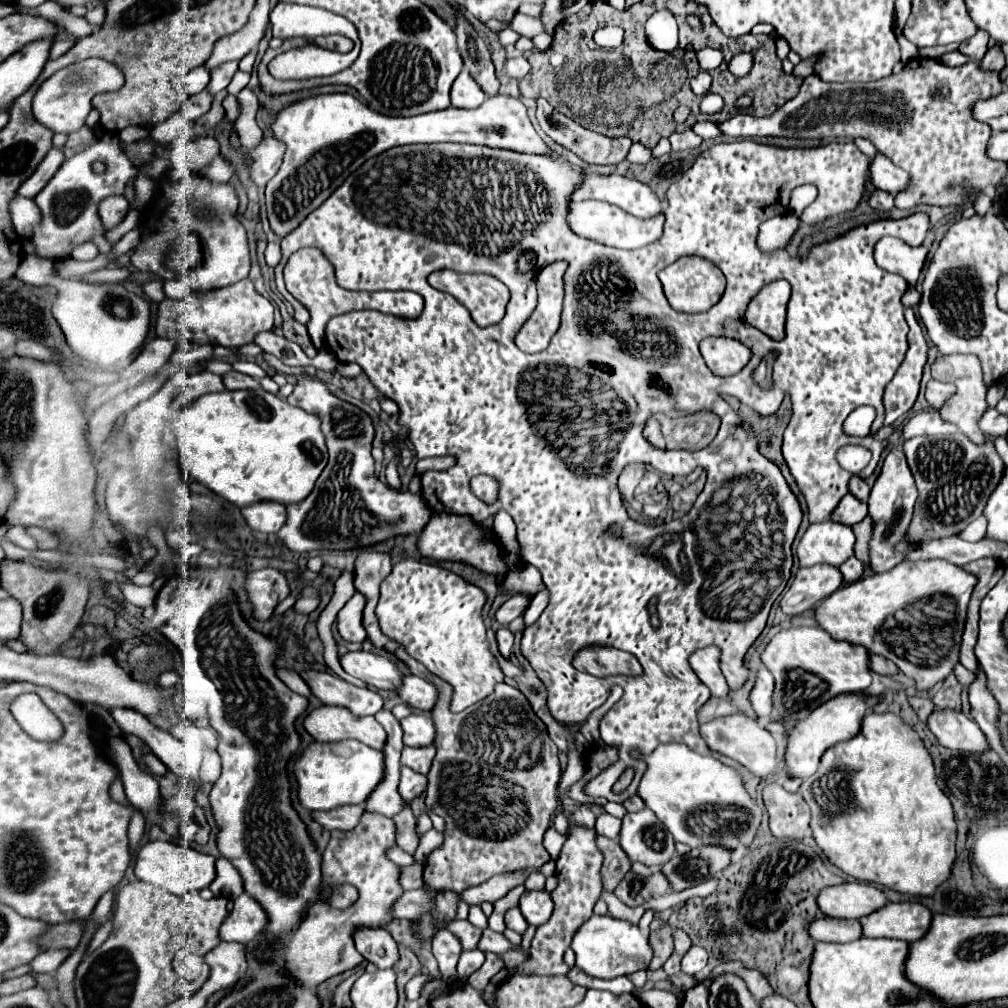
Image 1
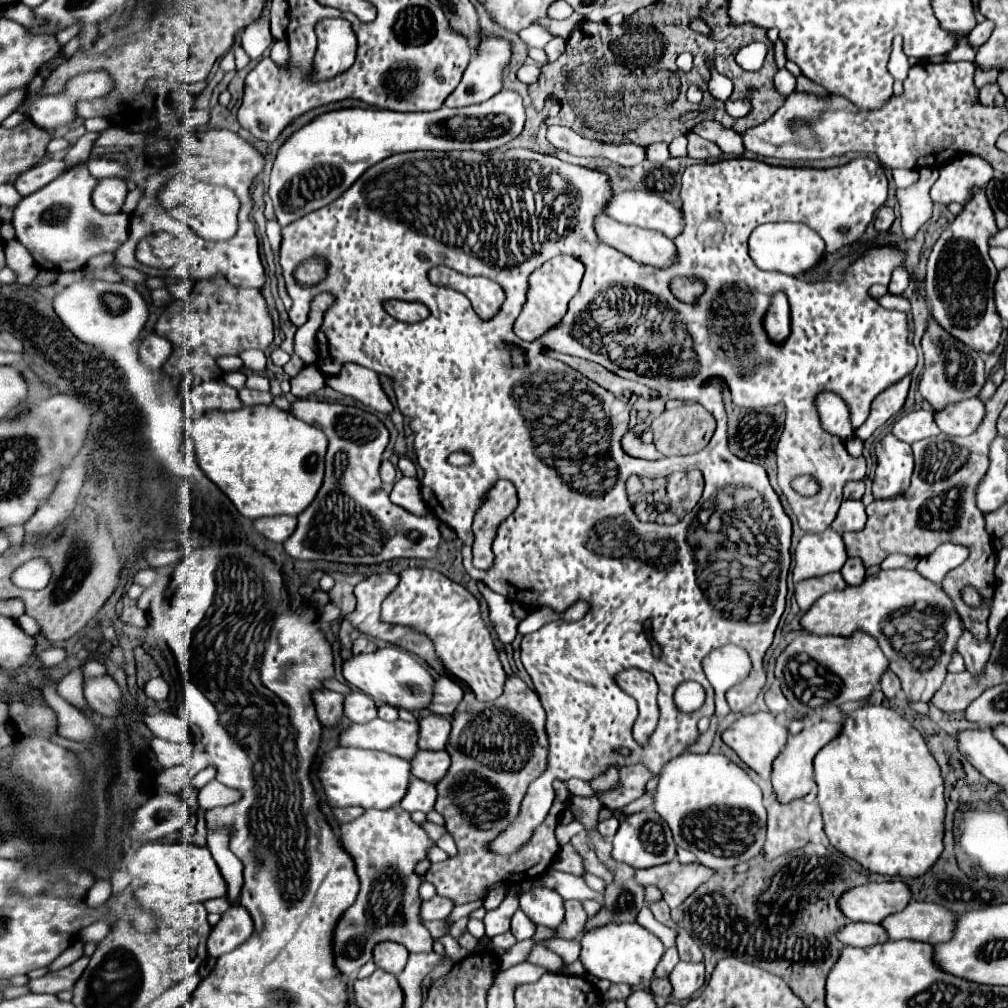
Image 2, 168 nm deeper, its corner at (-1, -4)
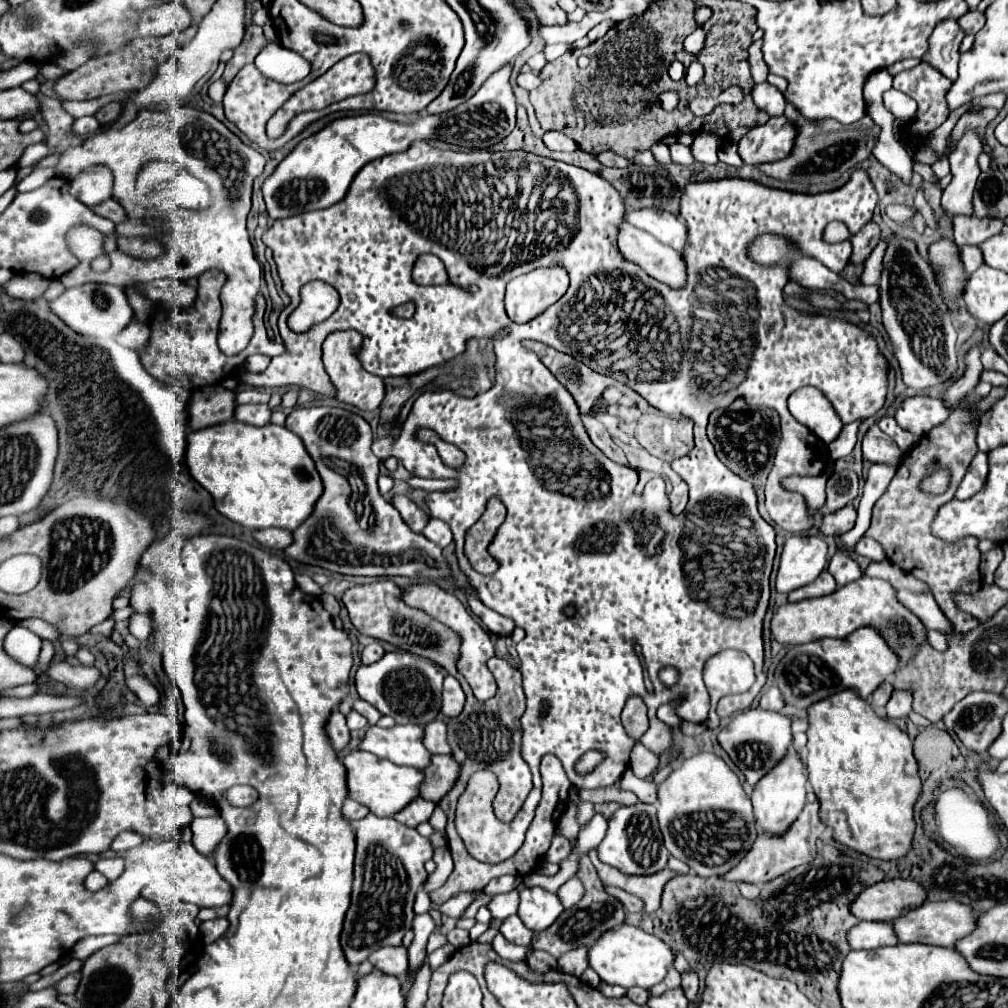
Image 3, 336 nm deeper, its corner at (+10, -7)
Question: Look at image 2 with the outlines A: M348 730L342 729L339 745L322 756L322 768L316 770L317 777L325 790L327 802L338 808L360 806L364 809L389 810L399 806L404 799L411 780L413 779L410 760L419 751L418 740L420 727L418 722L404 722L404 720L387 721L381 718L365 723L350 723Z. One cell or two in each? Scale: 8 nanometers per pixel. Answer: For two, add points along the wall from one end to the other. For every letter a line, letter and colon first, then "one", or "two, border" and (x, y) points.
A: two, border (340, 746), (386, 751), (409, 761)

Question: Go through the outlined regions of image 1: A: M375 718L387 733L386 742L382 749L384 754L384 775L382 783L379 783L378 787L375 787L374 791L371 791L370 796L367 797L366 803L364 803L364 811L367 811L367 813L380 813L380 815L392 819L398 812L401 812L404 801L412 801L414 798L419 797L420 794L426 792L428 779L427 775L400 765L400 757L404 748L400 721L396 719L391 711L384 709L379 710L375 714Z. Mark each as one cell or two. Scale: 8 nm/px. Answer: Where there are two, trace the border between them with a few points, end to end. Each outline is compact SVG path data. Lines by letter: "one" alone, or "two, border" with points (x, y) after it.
A: two, border (401, 766), (399, 768), (397, 791), (403, 801)

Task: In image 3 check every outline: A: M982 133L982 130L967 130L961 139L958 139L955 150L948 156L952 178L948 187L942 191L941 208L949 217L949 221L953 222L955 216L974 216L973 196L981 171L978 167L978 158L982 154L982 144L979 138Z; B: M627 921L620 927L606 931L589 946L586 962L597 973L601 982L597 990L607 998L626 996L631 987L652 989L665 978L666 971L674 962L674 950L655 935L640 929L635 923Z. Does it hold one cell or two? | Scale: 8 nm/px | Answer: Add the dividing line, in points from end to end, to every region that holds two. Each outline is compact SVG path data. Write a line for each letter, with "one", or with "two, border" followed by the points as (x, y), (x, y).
A: one
B: two, border (601, 981), (618, 984), (626, 989)

